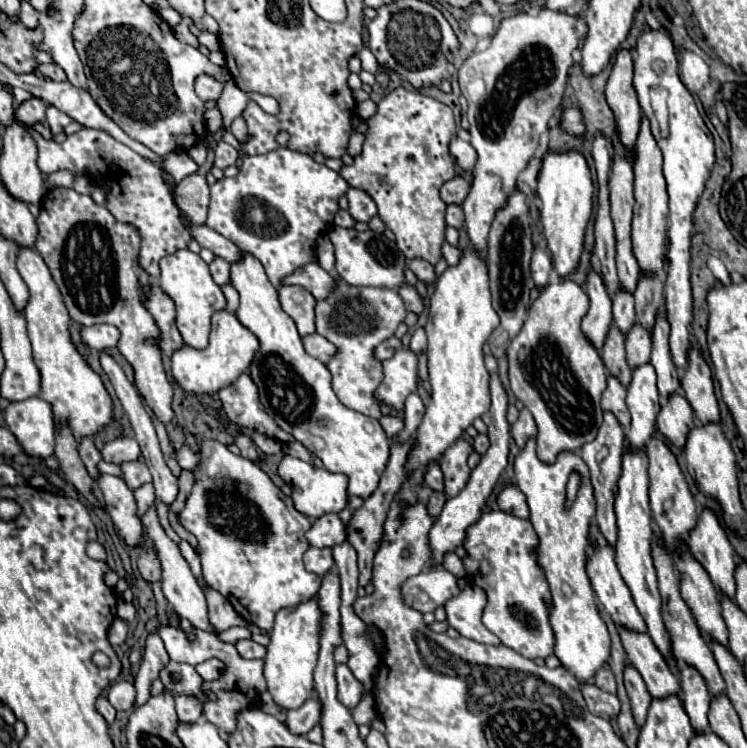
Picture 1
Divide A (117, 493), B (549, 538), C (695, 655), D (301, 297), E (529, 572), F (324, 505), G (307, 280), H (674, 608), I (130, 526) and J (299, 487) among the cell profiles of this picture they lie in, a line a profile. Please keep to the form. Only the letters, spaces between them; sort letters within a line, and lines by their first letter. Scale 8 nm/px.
A I
B
C H
D
E
F J
G

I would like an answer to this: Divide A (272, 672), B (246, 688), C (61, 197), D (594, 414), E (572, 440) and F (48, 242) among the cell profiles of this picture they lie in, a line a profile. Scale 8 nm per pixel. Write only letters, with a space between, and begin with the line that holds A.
A
B
C F
D E

